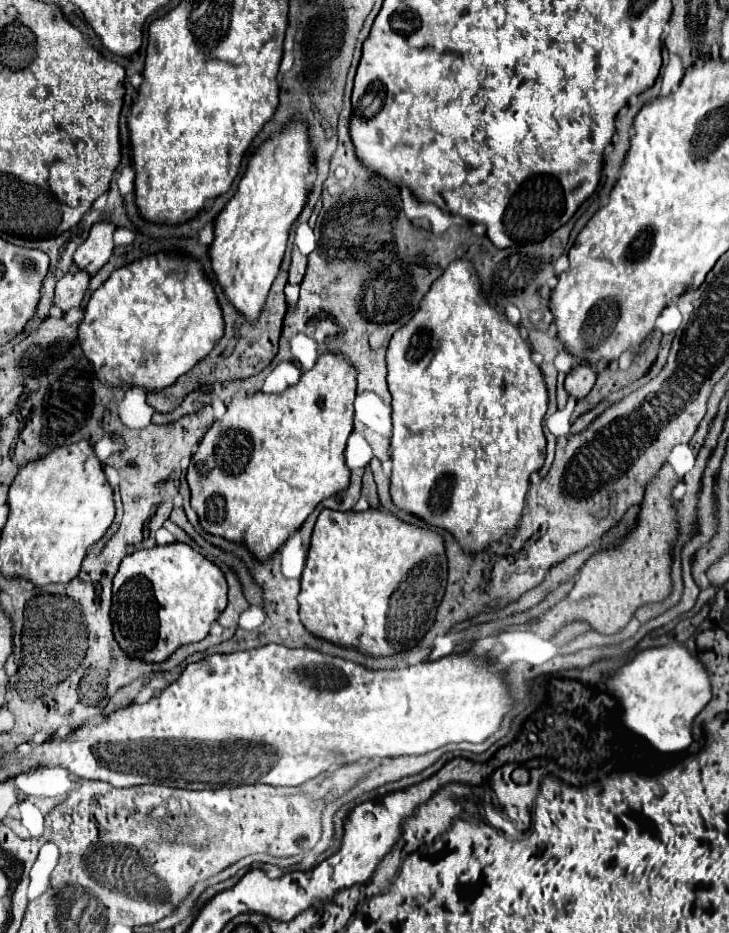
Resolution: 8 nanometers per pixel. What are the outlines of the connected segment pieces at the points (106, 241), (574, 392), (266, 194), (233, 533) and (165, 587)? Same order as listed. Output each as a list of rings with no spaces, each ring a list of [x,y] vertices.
[[[98,222],[92,226],[88,240],[76,250],[74,254],[74,266],[88,272],[88,276],[94,276],[112,256],[114,242],[114,224],[110,222]]]
[[[576,364],[572,368],[572,372],[566,376],[566,382],[564,382],[564,388],[568,392],[568,396],[576,398],[576,400],[582,400],[594,386],[596,382],[596,372],[594,368],[588,364]]]
[[[290,124],[286,132],[268,138],[250,158],[238,192],[214,220],[214,240],[208,250],[214,278],[222,286],[226,300],[250,324],[264,310],[268,290],[284,258],[290,228],[306,204],[306,176],[310,174],[310,166],[306,128],[302,124]]]
[[[326,352],[318,356],[312,370],[302,374],[296,386],[286,388],[280,396],[256,392],[230,400],[224,418],[204,434],[186,472],[190,506],[198,514],[202,530],[244,544],[260,562],[276,554],[322,500],[348,488],[350,470],[344,462],[344,448],[352,432],[354,398],[356,376],[352,366],[342,356]]]
[[[174,542],[128,554],[114,576],[110,610],[114,638],[128,658],[164,662],[180,646],[208,636],[212,622],[226,608],[226,590],[220,568],[188,544]]]

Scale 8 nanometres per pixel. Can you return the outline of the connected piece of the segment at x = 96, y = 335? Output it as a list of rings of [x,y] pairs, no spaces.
[[[158,252],[156,256],[144,256],[140,260],[136,260],[134,264],[128,264],[126,268],[120,268],[116,272],[110,274],[110,278],[92,294],[92,298],[88,300],[86,308],[84,308],[84,318],[78,326],[78,344],[86,356],[86,360],[94,366],[94,376],[106,384],[108,388],[116,388],[116,386],[140,386],[148,392],[152,390],[162,390],[168,388],[176,382],[176,378],[180,378],[182,374],[186,374],[192,366],[196,366],[204,356],[210,354],[210,350],[214,348],[214,344],[222,338],[224,332],[224,320],[222,320],[222,310],[218,306],[216,294],[212,284],[206,280],[204,272],[202,272],[202,264],[190,256],[176,256],[176,254],[164,254]]]

